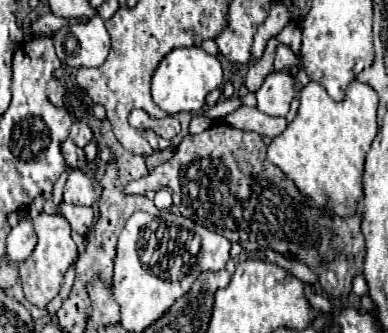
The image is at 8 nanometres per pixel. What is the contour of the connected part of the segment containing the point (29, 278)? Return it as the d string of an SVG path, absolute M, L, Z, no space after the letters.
M41 213L39 217L33 219L33 227L35 227L39 241L37 241L35 251L23 263L19 263L19 275L23 281L25 299L31 305L43 309L59 293L67 267L77 259L77 247L71 239L71 227L65 221L65 217L61 217L61 215Z

